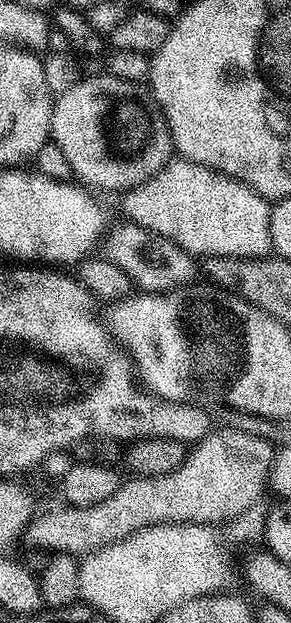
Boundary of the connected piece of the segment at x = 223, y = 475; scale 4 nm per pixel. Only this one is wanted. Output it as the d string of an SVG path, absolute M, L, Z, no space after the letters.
M216 427L205 435L200 441L195 442L187 450L186 456L182 464L174 471L170 471L166 475L158 475L157 477L137 477L133 476L132 481L125 480L118 487L118 491L114 491L114 495L110 495L110 499L105 499L103 503L94 503L94 507L82 507L81 509L74 509L71 507L63 507L64 509L52 509L49 513L33 516L32 521L28 524L27 529L24 530L22 538L23 544L28 544L27 547L32 551L43 551L49 555L57 553L71 553L73 555L87 555L93 553L96 549L101 549L107 545L118 543L122 539L126 539L130 535L134 535L134 531L142 531L146 527L154 527L155 525L220 525L221 523L231 523L235 517L242 515L242 511L246 511L250 506L257 504L261 500L260 496L266 493L266 486L268 484L268 472L272 466L272 459L274 456L274 446L271 441L267 441L265 437L259 437L253 433L247 433L241 429L234 429L231 427Z

